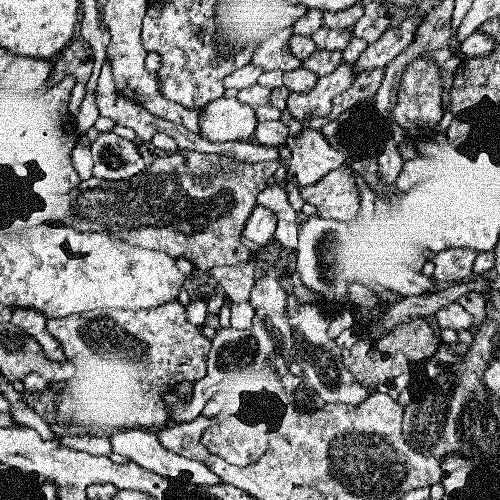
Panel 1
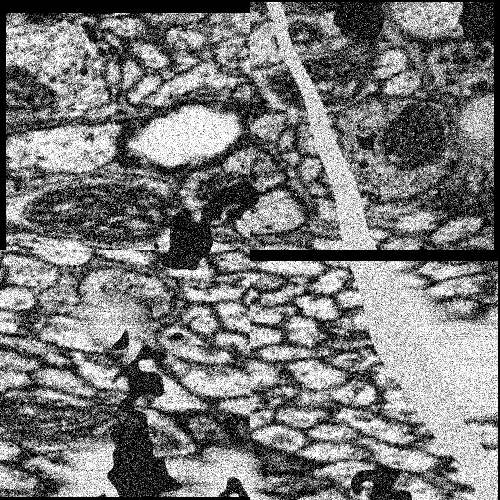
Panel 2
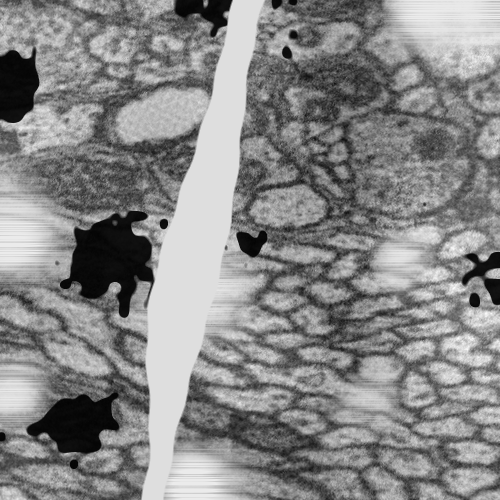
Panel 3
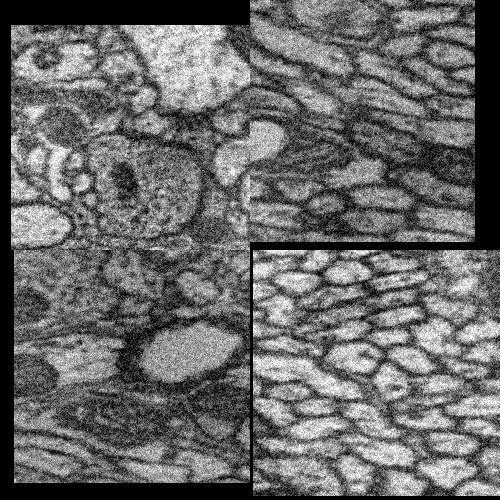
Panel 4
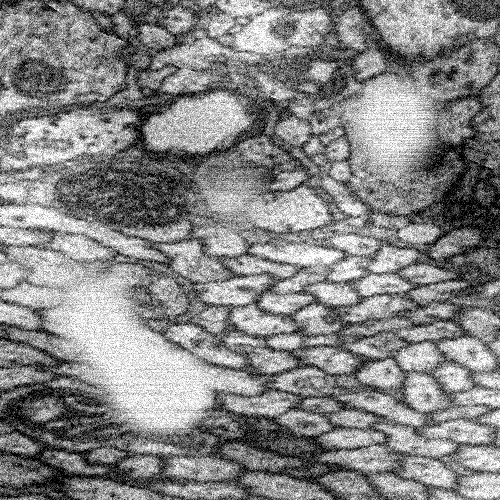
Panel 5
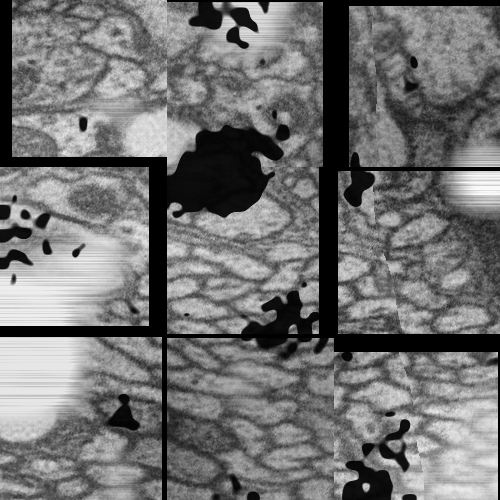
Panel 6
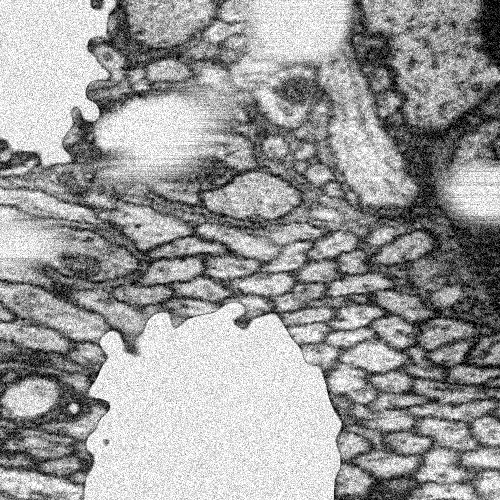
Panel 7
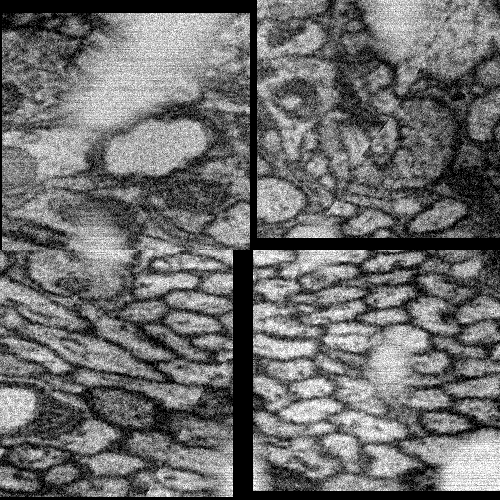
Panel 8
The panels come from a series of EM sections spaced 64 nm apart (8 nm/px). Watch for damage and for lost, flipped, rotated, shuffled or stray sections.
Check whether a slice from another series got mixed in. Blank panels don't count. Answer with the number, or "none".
1

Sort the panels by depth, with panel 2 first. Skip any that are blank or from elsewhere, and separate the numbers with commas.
2, 5, 3, 4, 8, 6, 7

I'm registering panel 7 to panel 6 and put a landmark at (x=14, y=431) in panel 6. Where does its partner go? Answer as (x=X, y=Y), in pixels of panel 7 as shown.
(x=18, y=409)

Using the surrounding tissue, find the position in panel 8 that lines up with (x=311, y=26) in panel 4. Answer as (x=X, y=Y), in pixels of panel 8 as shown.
(x=61, y=295)

